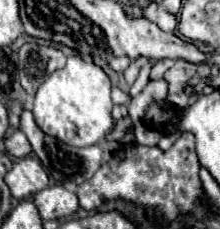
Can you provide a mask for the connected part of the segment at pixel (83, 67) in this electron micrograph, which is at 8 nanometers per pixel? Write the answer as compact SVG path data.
M69 56L67 64L61 70L55 70L39 86L33 104L33 116L45 134L55 136L69 146L91 146L101 142L113 128L111 108L113 102L109 76L95 62L87 62L81 56Z

